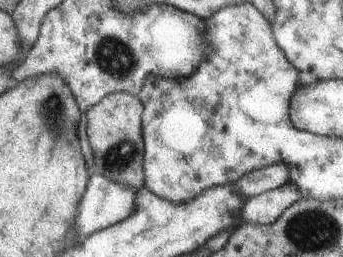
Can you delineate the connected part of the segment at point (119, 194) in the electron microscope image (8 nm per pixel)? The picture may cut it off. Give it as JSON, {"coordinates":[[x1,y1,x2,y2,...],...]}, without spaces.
{"coordinates":[[93,172,87,191,83,192,77,205,73,223,77,238,83,240,93,232,120,222,132,214,135,190]]}

